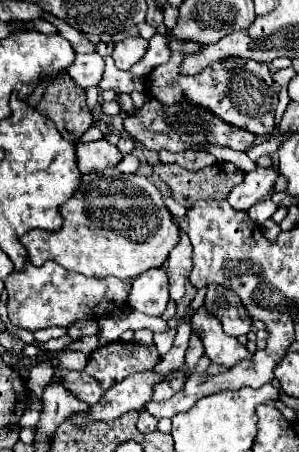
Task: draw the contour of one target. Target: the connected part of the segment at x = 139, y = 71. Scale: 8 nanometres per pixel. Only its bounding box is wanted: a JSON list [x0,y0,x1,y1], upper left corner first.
[129,35,169,77]

